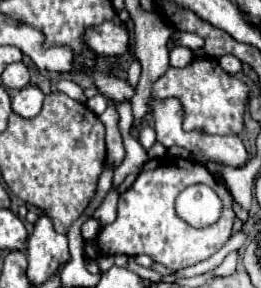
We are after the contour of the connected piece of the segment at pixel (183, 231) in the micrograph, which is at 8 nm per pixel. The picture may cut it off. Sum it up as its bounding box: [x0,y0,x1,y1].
[95,156,235,272]

